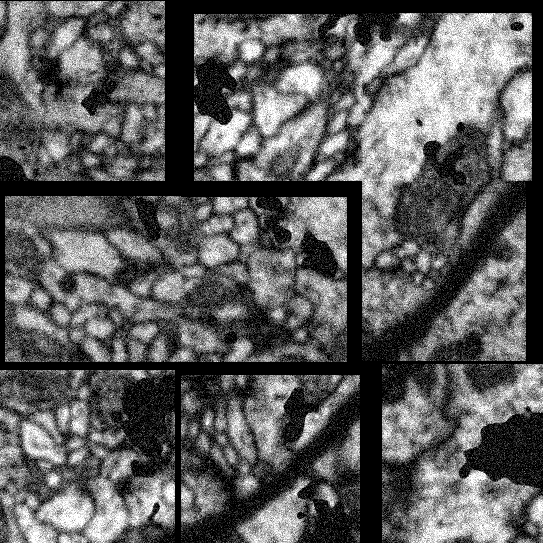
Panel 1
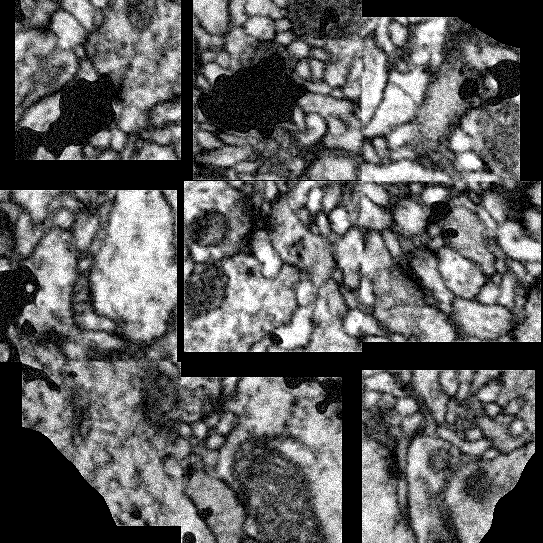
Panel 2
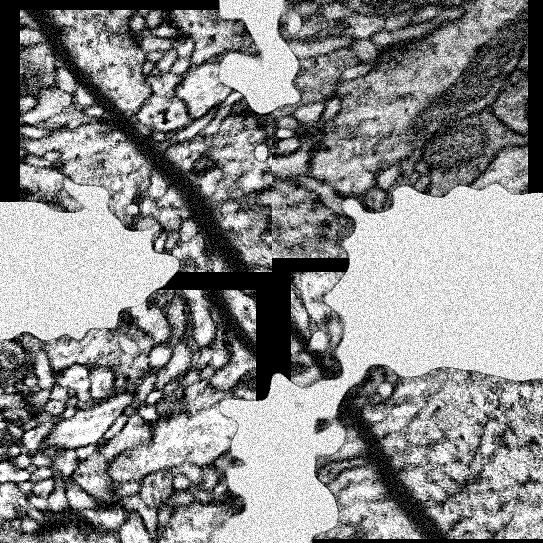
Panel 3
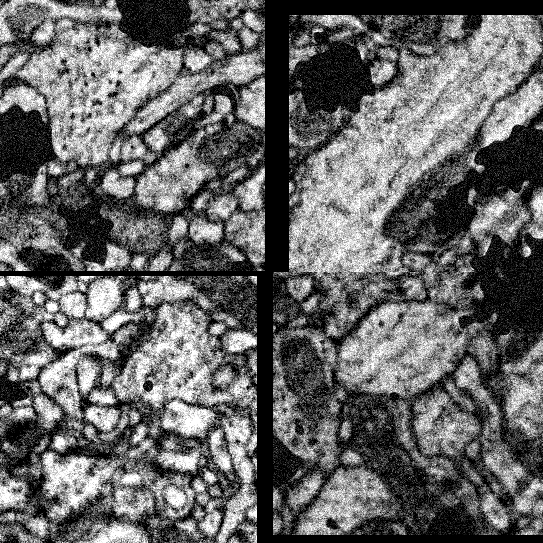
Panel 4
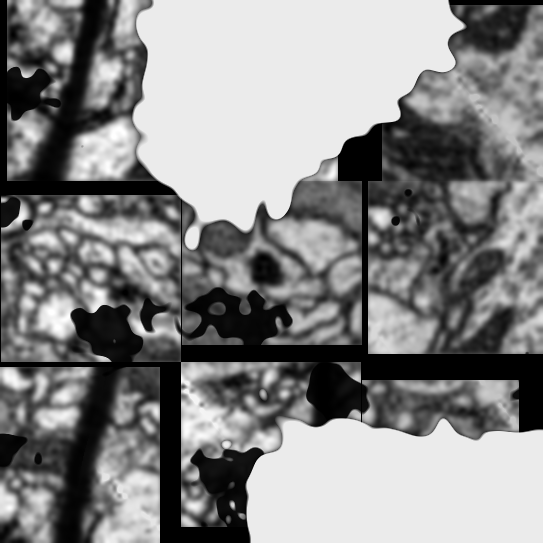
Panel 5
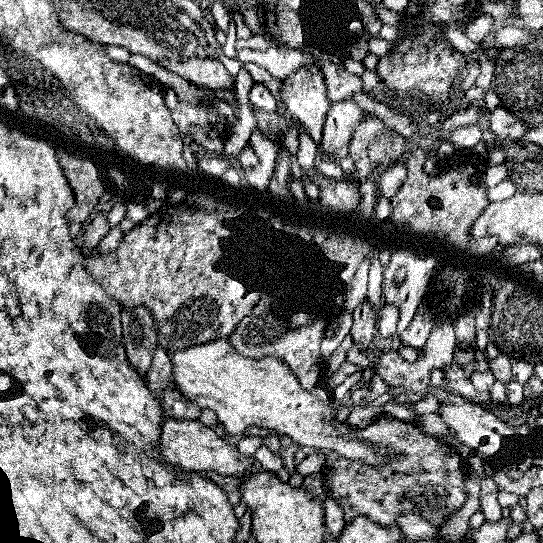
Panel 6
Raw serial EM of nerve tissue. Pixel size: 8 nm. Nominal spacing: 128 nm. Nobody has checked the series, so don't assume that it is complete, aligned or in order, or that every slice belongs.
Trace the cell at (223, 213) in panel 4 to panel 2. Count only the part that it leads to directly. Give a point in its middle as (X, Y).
(365, 213)

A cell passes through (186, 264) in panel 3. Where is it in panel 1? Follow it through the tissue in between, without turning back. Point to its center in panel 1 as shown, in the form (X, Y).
(147, 333)

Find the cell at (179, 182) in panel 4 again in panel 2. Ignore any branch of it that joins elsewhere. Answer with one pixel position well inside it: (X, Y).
(399, 308)

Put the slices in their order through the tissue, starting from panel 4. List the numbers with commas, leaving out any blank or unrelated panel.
4, 5, 1, 2, 6, 3

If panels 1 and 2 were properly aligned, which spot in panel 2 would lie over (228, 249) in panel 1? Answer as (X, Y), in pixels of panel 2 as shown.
(331, 229)

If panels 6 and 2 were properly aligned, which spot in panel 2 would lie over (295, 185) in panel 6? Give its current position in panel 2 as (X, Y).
(403, 294)

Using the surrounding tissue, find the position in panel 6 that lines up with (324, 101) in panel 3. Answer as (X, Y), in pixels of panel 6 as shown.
(193, 138)

